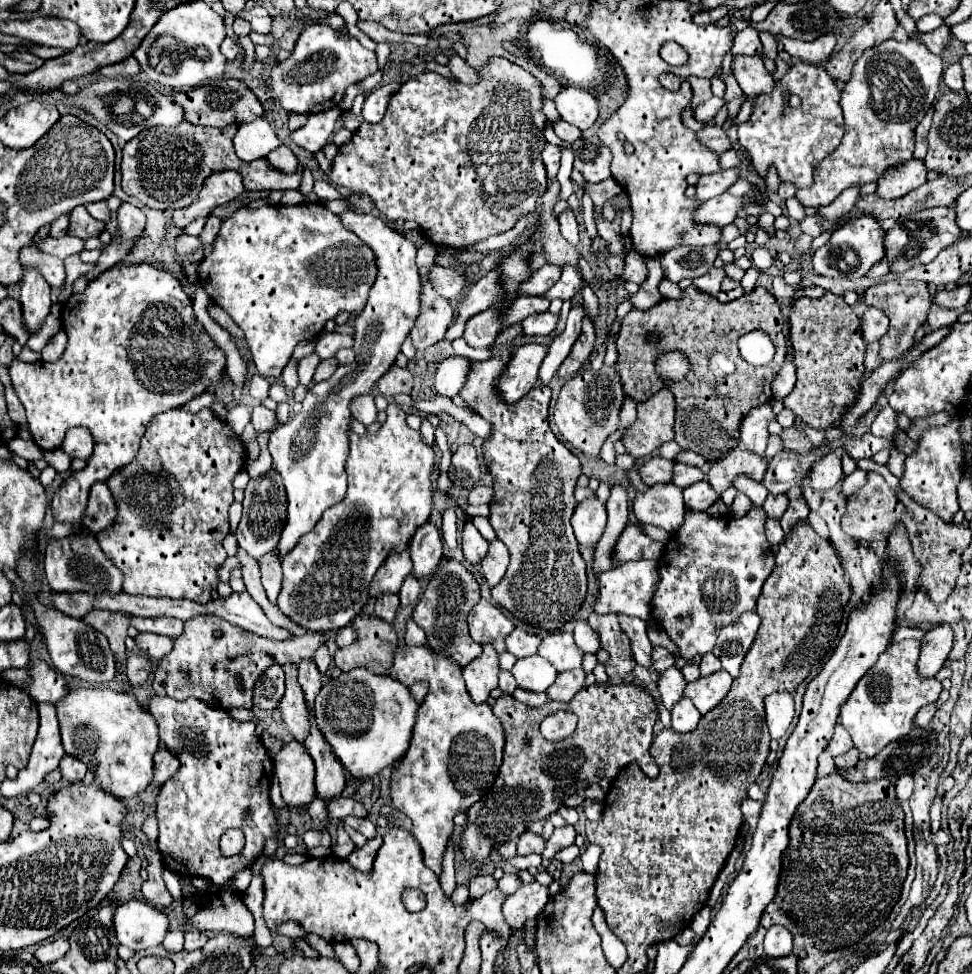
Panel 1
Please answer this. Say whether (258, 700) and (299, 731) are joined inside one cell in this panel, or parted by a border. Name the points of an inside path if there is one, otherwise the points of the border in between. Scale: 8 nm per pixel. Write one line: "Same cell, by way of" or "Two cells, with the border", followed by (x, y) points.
Two cells, with the border (277, 711), (277, 706), (279, 705), (281, 698), (283, 698), (283, 694), (286, 690), (286, 686), (284, 683), (285, 673), (283, 667)

